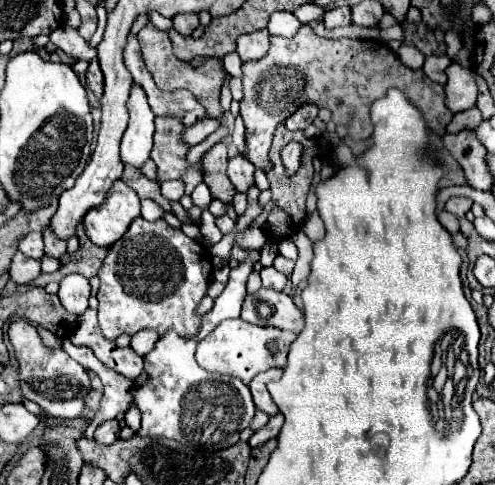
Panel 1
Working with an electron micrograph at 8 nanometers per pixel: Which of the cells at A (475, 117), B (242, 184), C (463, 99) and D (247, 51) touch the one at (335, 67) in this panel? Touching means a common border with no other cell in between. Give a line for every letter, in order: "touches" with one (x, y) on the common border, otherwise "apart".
A: touches (449, 122)
B: touches (250, 161)
C: touches (445, 101)
D: touches (263, 56)

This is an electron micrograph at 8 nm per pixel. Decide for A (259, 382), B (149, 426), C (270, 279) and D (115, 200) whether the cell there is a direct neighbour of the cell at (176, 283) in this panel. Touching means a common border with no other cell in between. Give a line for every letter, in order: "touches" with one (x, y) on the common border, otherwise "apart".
A: apart
B: touches (180, 335)
C: apart
D: touches (125, 232)

